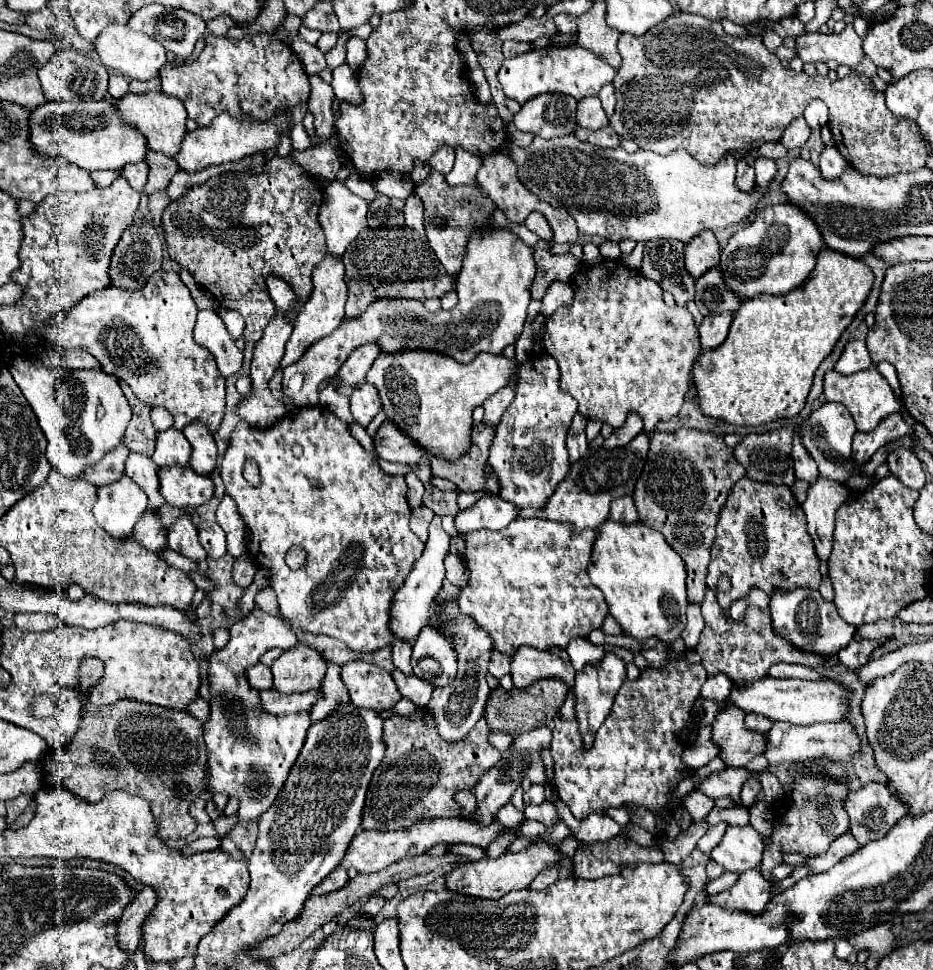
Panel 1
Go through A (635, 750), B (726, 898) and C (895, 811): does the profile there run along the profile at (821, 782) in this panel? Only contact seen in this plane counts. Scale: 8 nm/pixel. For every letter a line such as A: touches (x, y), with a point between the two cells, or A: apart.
A: apart
B: touches (764, 877)
C: touches (847, 812)

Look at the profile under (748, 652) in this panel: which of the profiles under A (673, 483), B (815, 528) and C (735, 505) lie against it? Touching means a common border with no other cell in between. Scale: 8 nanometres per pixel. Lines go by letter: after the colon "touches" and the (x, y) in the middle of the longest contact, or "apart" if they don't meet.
A: touches (702, 619)
B: apart
C: touches (717, 601)

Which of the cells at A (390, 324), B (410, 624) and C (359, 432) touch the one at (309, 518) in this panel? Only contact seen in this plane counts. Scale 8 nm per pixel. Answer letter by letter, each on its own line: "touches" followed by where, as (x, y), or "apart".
A: touches (307, 406)
B: touches (400, 587)
C: touches (358, 441)

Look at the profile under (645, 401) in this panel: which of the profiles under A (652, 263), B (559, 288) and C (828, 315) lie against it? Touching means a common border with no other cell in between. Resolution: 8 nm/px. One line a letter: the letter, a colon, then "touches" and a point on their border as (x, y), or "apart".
A: touches (651, 279)
B: touches (564, 306)
C: touches (692, 367)

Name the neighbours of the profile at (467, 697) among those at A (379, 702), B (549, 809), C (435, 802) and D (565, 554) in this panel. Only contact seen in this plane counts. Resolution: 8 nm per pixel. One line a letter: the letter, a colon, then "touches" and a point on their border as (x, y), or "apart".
A: apart
B: apart
C: touches (441, 735)
D: touches (476, 623)

